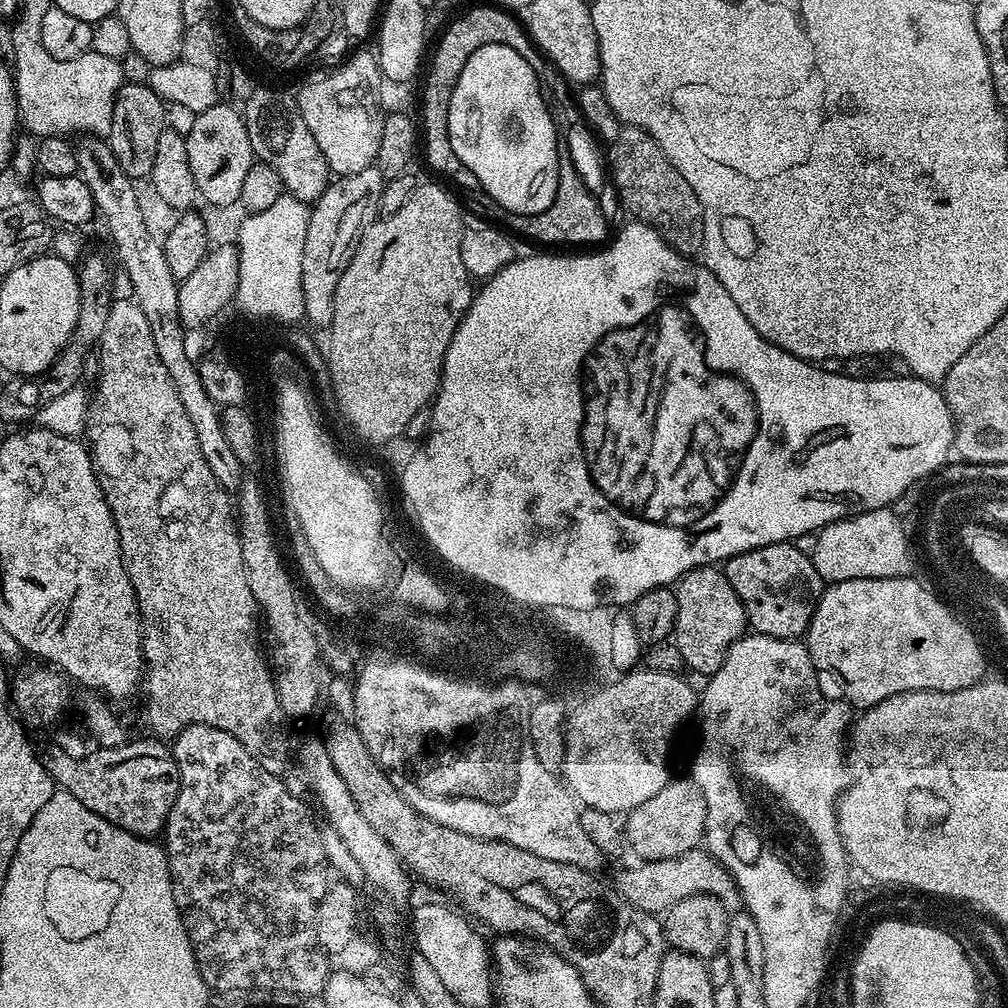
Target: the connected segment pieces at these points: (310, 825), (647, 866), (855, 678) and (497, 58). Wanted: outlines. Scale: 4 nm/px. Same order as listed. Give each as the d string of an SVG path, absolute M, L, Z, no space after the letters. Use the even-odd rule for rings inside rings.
M191 724L181 730L171 741L172 757L176 759L180 775L180 789L176 795L174 806L168 815L168 823L164 825L164 844L171 848L172 874L175 876L176 898L180 903L180 917L186 926L186 934L192 943L192 953L196 956L196 965L204 979L204 985L213 993L236 992L245 994L251 988L258 990L278 990L287 992L289 997L319 997L324 991L330 975L330 963L327 953L320 946L316 936L316 915L320 900L327 893L330 885L328 868L324 863L328 856L324 853L324 840L308 813L308 808L280 781L279 775L265 772L260 764L226 730L218 730L209 724Z
M703 847L691 848L674 858L646 860L637 865L637 868L624 868L617 874L614 890L638 910L664 914L675 904L682 902L682 898L689 898L691 895L713 895L722 902L729 914L744 908L744 896L736 885L736 879Z
M864 578L829 583L820 593L820 601L812 615L806 647L817 673L833 676L844 691L843 699L856 710L873 708L878 702L903 692L979 684L986 674L981 669L980 654L976 644L972 644L972 636L968 636L928 592L920 592L916 584L908 581L904 586L888 586L888 590L864 590ZM880 602L886 608L874 612L874 606Z
M506 42L487 44L474 54L462 66L462 74L458 74L458 82L454 86L454 94L448 107L448 129L450 130L450 146L454 146L454 154L478 178L480 191L505 209L520 215L534 215L554 202L558 190L558 146L556 141L556 124L548 113L549 101L544 101L542 91L534 70L530 70L530 62L518 54Z

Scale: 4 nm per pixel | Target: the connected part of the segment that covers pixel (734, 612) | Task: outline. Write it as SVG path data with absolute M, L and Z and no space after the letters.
M716 566L692 568L676 581L674 591L678 602L674 641L684 659L684 667L711 676L722 666L730 646L749 631L746 610L738 594L734 594L734 586L730 586L723 571Z

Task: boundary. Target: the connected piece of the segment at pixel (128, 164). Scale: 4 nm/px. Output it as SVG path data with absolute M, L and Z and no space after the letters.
M124 82L117 90L116 101L113 103L113 117L106 135L114 158L118 158L118 166L133 181L151 177L154 166L154 149L158 146L158 138L165 132L164 124L165 101L151 88L150 84L130 84Z

